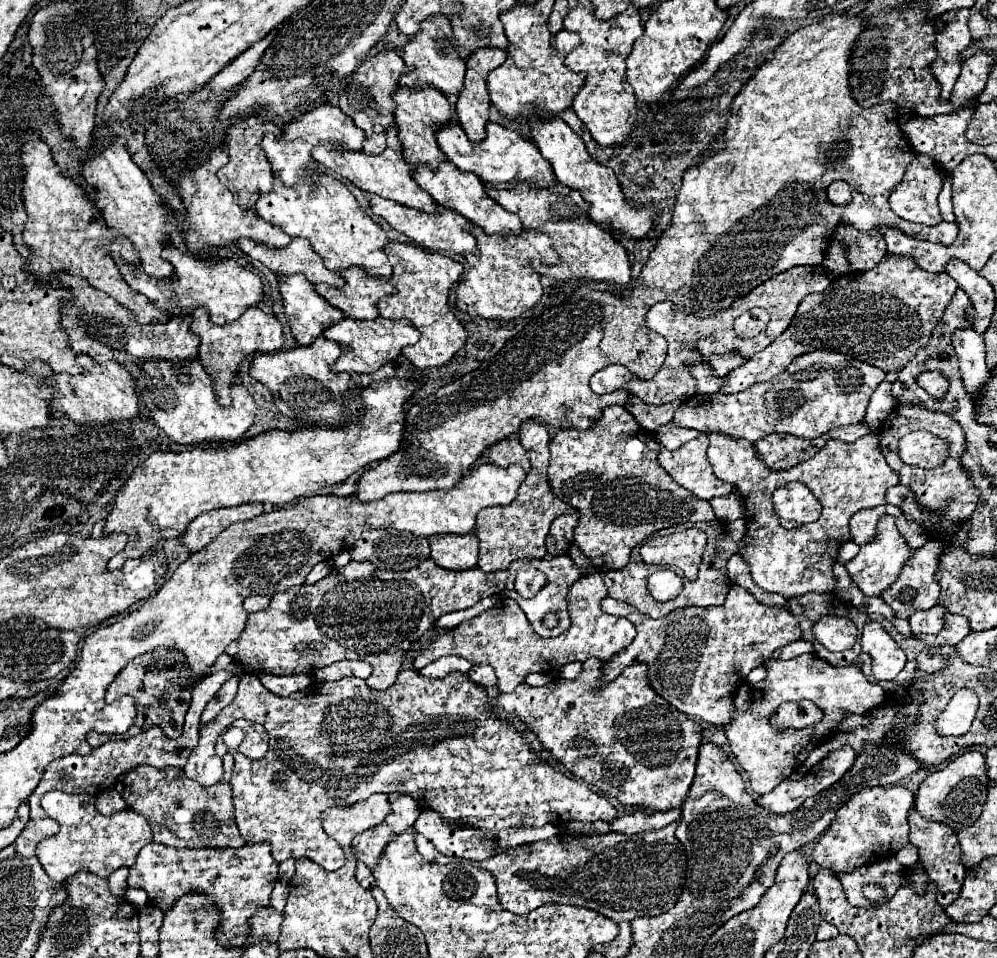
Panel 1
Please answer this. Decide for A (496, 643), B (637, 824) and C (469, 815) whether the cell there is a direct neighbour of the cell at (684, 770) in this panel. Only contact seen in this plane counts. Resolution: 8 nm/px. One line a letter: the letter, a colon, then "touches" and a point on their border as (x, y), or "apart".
A: touches (512, 690)
B: touches (656, 810)
C: touches (590, 785)

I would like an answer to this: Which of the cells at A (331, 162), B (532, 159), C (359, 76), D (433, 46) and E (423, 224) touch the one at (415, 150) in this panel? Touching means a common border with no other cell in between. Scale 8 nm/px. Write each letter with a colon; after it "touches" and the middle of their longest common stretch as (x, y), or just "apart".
A: touches (401, 147)
B: touches (437, 141)
C: touches (395, 105)
D: touches (423, 87)
E: apart

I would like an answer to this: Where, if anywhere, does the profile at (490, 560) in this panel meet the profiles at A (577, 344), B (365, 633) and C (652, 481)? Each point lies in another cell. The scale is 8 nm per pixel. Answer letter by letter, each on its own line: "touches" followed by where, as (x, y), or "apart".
A: touches (533, 418)
B: touches (491, 571)
C: touches (549, 483)

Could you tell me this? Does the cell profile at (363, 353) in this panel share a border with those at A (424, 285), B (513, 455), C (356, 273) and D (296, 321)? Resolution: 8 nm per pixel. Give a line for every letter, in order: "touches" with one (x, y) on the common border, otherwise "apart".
A: touches (406, 321)
B: apart
C: touches (360, 318)
D: touches (332, 324)

